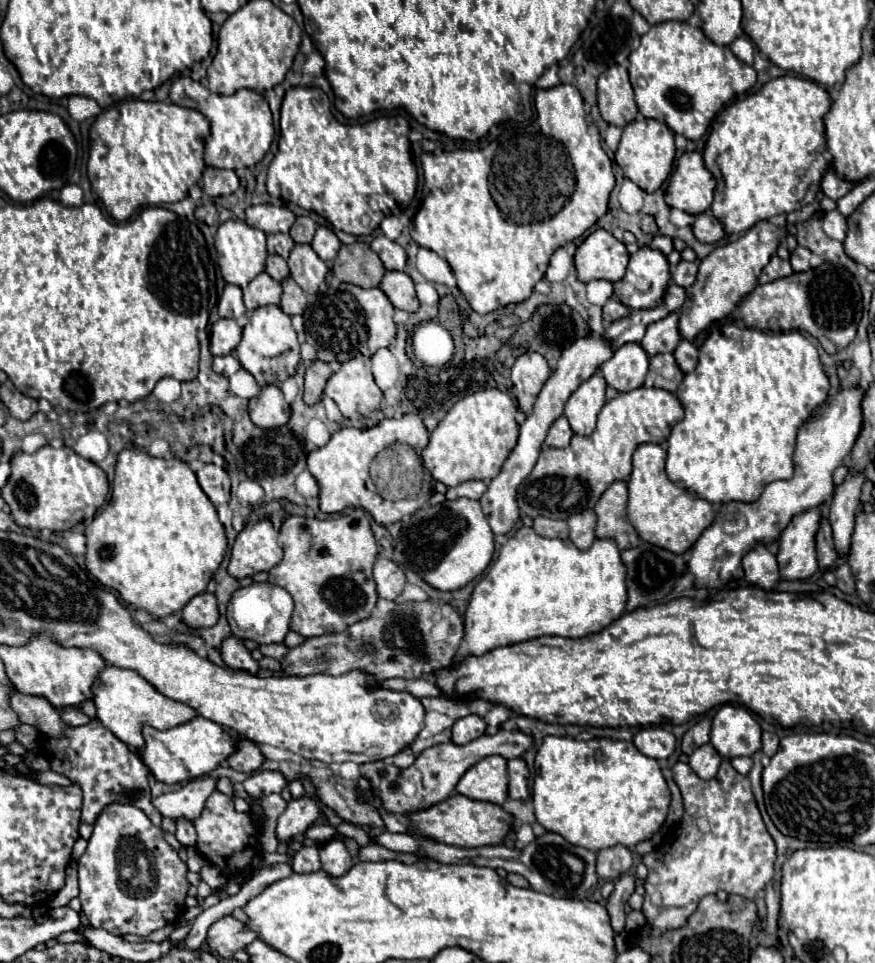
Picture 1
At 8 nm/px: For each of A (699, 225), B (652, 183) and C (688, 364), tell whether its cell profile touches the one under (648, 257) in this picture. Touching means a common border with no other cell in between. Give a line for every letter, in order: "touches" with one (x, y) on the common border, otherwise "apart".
A: apart
B: apart
C: apart

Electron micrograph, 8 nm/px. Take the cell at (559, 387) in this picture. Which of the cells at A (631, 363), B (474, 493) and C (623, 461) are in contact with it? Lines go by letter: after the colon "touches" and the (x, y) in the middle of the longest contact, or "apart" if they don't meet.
A: touches (606, 360)
B: touches (484, 492)
C: touches (524, 478)

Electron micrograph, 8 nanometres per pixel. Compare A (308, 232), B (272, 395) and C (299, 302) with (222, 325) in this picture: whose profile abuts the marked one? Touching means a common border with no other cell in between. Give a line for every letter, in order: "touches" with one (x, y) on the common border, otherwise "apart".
A: apart
B: apart
C: apart

